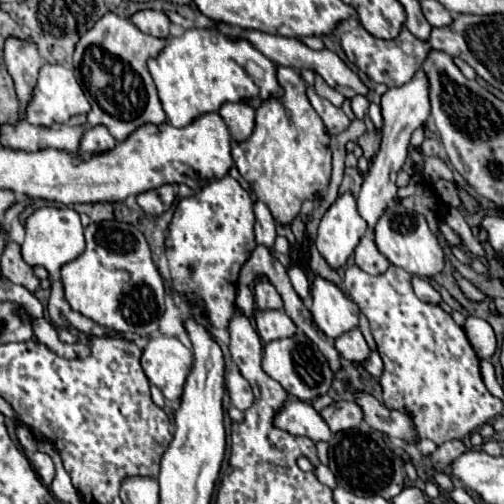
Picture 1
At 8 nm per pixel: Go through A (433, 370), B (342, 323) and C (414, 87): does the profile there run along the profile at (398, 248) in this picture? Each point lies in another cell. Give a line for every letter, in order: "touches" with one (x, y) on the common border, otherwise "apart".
A: touches (402, 268)
B: apart
C: touches (382, 214)

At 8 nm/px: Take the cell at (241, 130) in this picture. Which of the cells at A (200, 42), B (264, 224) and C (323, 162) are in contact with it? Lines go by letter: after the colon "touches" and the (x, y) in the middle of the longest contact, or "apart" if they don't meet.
A: touches (237, 101)
B: apart
C: touches (252, 131)

